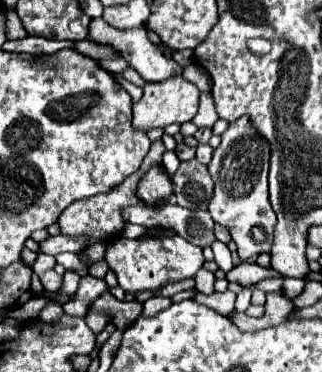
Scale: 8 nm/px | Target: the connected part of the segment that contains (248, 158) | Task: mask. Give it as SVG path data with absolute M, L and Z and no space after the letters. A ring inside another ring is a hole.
M247 116L239 118L237 122L229 124L229 128L221 134L221 144L215 148L213 160L209 162L209 174L215 182L213 198L209 200L209 214L211 218L225 226L237 244L239 258L257 256L259 252L271 250L271 236L275 228L275 212L269 204L267 196L267 174L269 174L269 144L255 132L255 126ZM261 228L265 240L259 242L253 238L251 230Z

